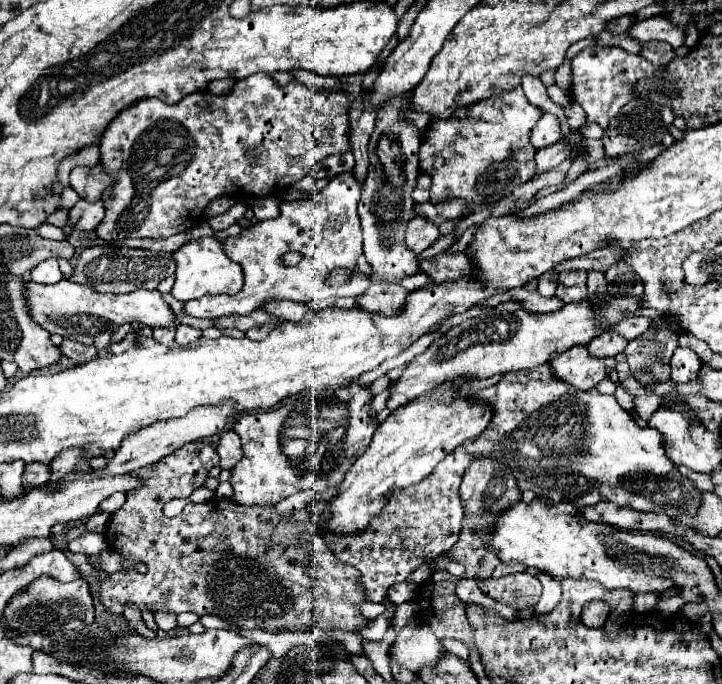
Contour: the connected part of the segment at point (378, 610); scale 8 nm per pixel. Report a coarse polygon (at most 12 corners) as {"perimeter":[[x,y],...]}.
{"perimeter":[[365,601],[361,611],[376,618],[385,610],[382,603]]}

